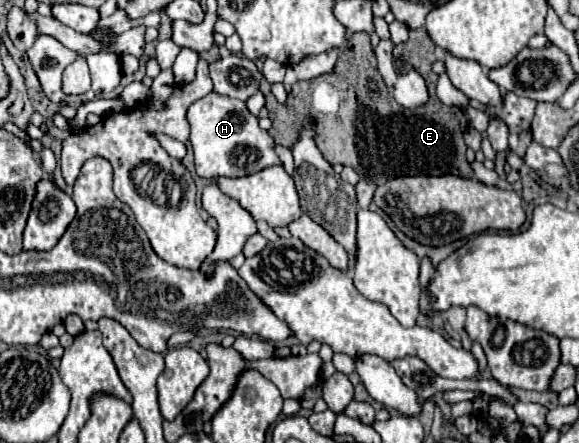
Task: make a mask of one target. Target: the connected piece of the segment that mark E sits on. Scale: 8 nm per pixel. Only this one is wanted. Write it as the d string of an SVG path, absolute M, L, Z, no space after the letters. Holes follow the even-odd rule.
M424 27L412 29L410 31L410 39L402 45L402 55L410 57L410 61L412 61L410 65L414 65L418 69L428 86L429 101L418 109L418 113L416 111L408 113L402 105L398 105L393 97L390 97L390 93L388 93L388 89L378 73L376 57L372 52L374 52L374 48L370 45L368 33L364 33L364 31L352 33L352 37L346 41L346 47L338 55L334 71L326 73L326 75L318 77L318 79L312 79L312 81L298 81L292 87L286 105L276 105L276 97L270 91L270 83L266 79L262 79L260 81L260 91L266 97L266 109L268 109L270 121L272 121L272 129L268 131L270 137L274 139L275 143L280 143L284 147L292 147L294 139L298 137L298 127L302 127L302 123L312 117L314 125L316 125L316 143L318 143L322 153L326 151L326 155L324 155L326 161L328 163L342 163L342 165L348 165L348 167L356 169L356 173L360 173L360 177L364 177L366 181L370 179L368 183L382 185L388 179L394 179L398 175L422 175L422 173L424 175L446 175L446 173L450 173L450 175L472 179L472 167L466 161L466 143L464 143L464 131L468 127L468 122L464 113L462 113L462 109L442 105L436 95L436 80L438 76L432 71L432 63L436 61L436 55L434 55L434 43L428 37L426 29ZM370 77L374 77L382 85L382 91L378 95L370 95L370 91L366 91L366 87L364 87L366 79L370 79ZM320 83L330 83L332 87L336 87L340 91L340 105L342 107L338 111L322 113L322 111L318 111L318 109L314 109L310 105L310 91L314 91L312 87L320 85Z

